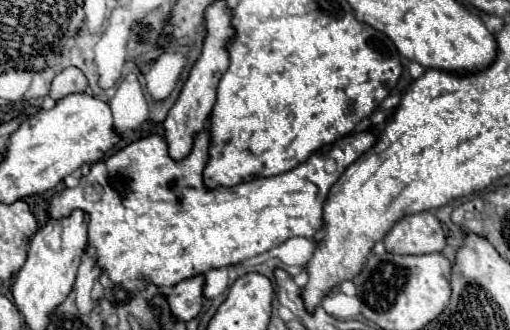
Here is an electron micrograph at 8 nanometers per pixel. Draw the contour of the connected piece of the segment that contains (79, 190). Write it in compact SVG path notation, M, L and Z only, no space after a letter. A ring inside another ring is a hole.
M208 128L194 134L192 152L182 160L172 160L164 136L154 134L128 144L126 148L118 150L106 160L94 162L90 174L84 176L76 188L66 188L52 198L48 216L62 218L76 208L88 212L90 214L88 242L98 250L96 264L110 274L116 288L132 296L134 292L144 290L148 282L156 286L174 286L190 276L206 274L212 268L234 266L252 256L264 254L292 236L312 238L324 226L322 206L330 188L334 186L338 176L374 144L374 140L376 136L372 130L352 132L336 140L334 144L314 152L306 162L284 174L270 178L254 178L250 182L242 182L230 188L224 186L206 188L202 170L206 168L208 162L208 146L210 146ZM326 158L332 158L336 162L336 172L326 174L324 170Z

